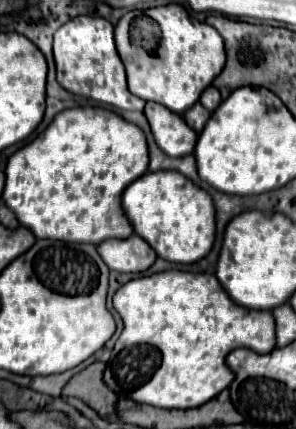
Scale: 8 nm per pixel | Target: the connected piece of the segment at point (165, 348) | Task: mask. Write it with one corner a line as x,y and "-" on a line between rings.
166,270
166,272
156,272
152,276
142,276
142,278
134,278
128,284
124,284
116,294
114,294
114,308
118,310
118,314
124,320
124,330
112,350
112,358
108,362
108,368
104,372
104,382
106,386
116,392
118,396
130,396
140,404
152,404
158,408
196,408
206,404
208,400
212,400
214,396
218,396
224,388
230,386
230,382
234,380
234,372
226,366
226,356
236,350
236,348
252,348
254,352
266,354
270,350
274,350
274,316
270,310
250,310
244,308
240,304
236,304
226,290
220,286
218,278
214,274
192,274
192,272
182,272
182,270

